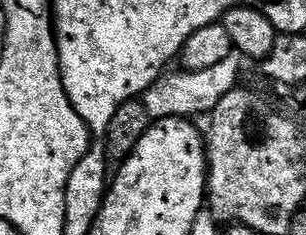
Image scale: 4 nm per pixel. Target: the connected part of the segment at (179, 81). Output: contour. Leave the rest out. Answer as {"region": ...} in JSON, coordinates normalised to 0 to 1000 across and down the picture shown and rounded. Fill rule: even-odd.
{"region":[[[768,221],[729,255],[722,272],[696,289],[667,289],[667,306],[627,306],[624,298],[572,294],[572,315],[533,311],[497,362],[467,391],[461,409],[464,451],[474,460],[493,506],[520,502],[601,502],[631,506],[631,485],[683,489],[690,468],[745,409],[781,362],[778,328],[791,315],[797,251],[788,230]]]}

